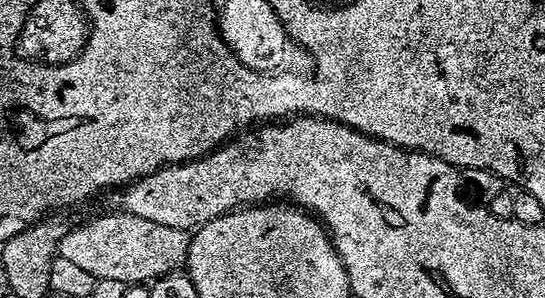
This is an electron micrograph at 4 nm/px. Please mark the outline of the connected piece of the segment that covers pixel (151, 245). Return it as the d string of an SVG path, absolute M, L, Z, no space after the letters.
M126 215L94 219L78 231L70 231L56 244L55 256L67 259L93 277L143 277L171 266L178 253L178 237L173 230Z

